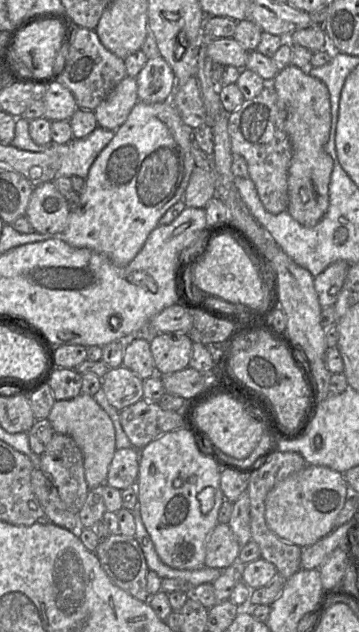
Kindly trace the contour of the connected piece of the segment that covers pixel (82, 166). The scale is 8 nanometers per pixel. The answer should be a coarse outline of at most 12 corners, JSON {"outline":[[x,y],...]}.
{"outline":[[97,126],[88,136],[55,145],[58,176],[84,179],[115,131]]}

